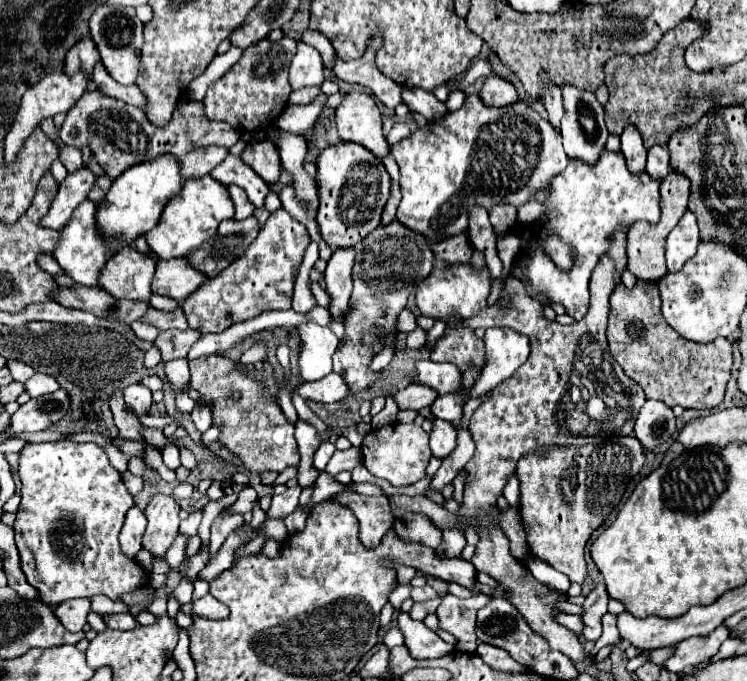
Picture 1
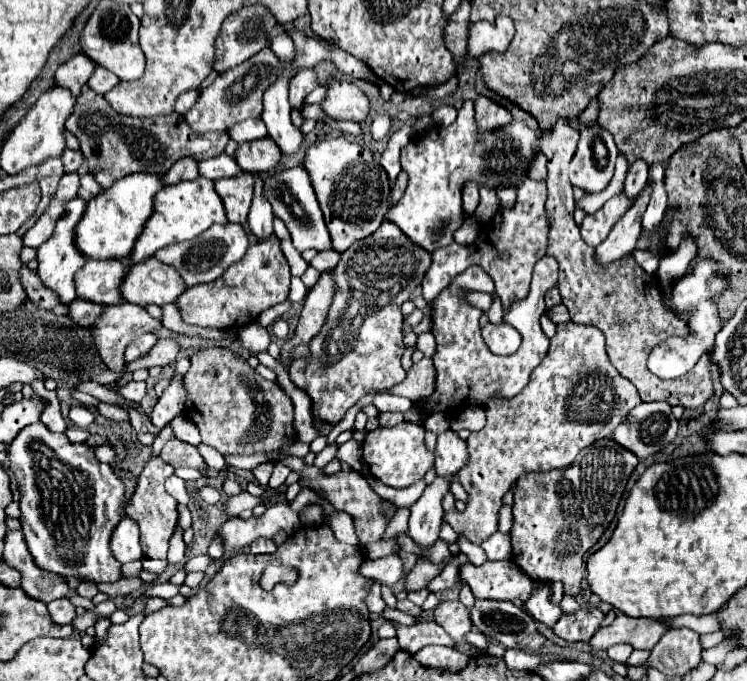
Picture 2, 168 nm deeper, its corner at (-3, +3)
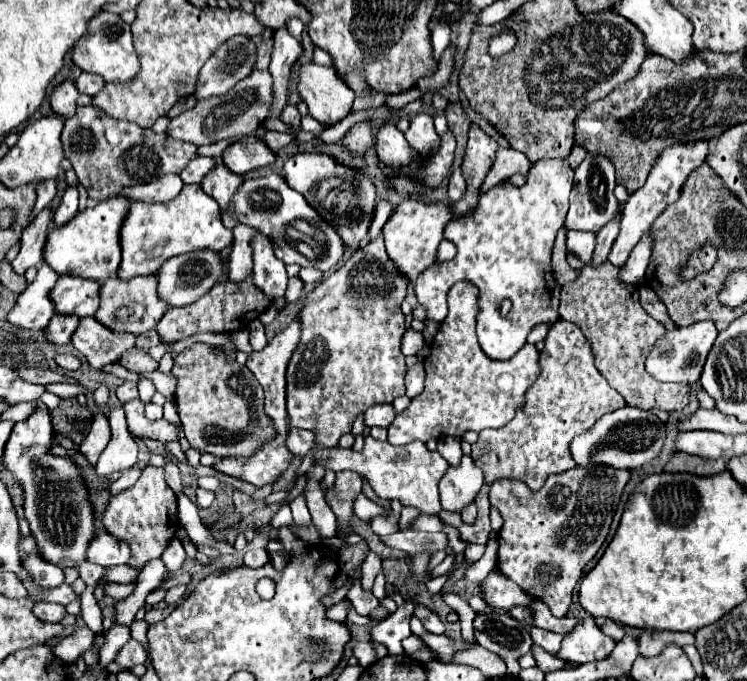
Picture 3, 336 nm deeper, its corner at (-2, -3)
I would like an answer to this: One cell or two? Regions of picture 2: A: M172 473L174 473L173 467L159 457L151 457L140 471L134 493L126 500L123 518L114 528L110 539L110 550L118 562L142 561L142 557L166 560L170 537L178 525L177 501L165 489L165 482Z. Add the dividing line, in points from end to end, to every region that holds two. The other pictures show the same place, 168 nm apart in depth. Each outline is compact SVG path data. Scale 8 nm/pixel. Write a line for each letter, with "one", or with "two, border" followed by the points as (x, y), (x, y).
A: two, border (123, 515), (129, 517), (138, 527), (140, 534), (138, 540), (143, 556)

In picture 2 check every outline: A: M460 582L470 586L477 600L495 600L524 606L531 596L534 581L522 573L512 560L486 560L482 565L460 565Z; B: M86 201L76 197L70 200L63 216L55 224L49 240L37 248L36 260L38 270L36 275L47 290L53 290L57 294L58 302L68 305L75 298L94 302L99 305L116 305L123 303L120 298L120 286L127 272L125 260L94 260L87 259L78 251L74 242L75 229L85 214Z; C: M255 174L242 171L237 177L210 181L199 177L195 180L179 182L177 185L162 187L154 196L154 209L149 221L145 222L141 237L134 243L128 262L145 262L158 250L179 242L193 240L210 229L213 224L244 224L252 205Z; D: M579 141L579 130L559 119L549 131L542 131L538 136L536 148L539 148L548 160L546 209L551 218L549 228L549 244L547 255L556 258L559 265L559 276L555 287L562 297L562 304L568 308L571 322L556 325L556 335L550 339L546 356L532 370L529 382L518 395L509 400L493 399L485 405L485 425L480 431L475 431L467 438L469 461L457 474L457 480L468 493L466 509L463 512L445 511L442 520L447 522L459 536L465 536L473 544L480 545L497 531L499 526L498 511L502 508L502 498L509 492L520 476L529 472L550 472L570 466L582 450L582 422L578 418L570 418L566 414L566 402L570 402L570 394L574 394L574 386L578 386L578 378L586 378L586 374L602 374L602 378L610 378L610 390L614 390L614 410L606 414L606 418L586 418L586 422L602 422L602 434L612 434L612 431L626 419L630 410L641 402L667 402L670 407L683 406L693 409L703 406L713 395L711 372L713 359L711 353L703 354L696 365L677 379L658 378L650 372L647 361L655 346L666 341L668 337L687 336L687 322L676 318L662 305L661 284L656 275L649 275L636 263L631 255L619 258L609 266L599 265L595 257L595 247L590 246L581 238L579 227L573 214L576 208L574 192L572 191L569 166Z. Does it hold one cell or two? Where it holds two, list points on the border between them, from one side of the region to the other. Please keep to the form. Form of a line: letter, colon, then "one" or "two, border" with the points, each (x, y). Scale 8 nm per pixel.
A: one
B: two, border (87, 259), (73, 275), (76, 297)
C: two, border (214, 181), (213, 187), (223, 204), (225, 216), (229, 222)
D: two, border (571, 321), (599, 329), (604, 336), (604, 349), (609, 361), (633, 385), (643, 401)

